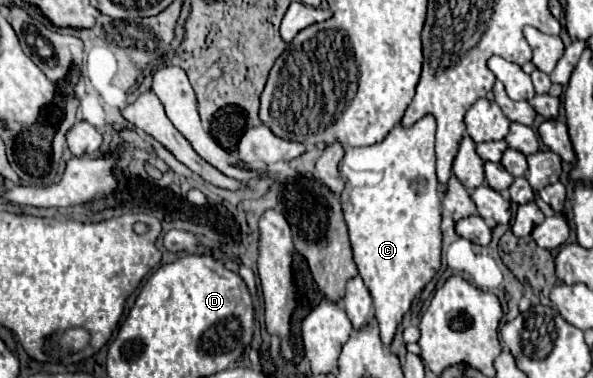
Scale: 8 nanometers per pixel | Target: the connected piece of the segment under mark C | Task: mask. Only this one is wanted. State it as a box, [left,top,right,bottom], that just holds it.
[340,116,442,348]

